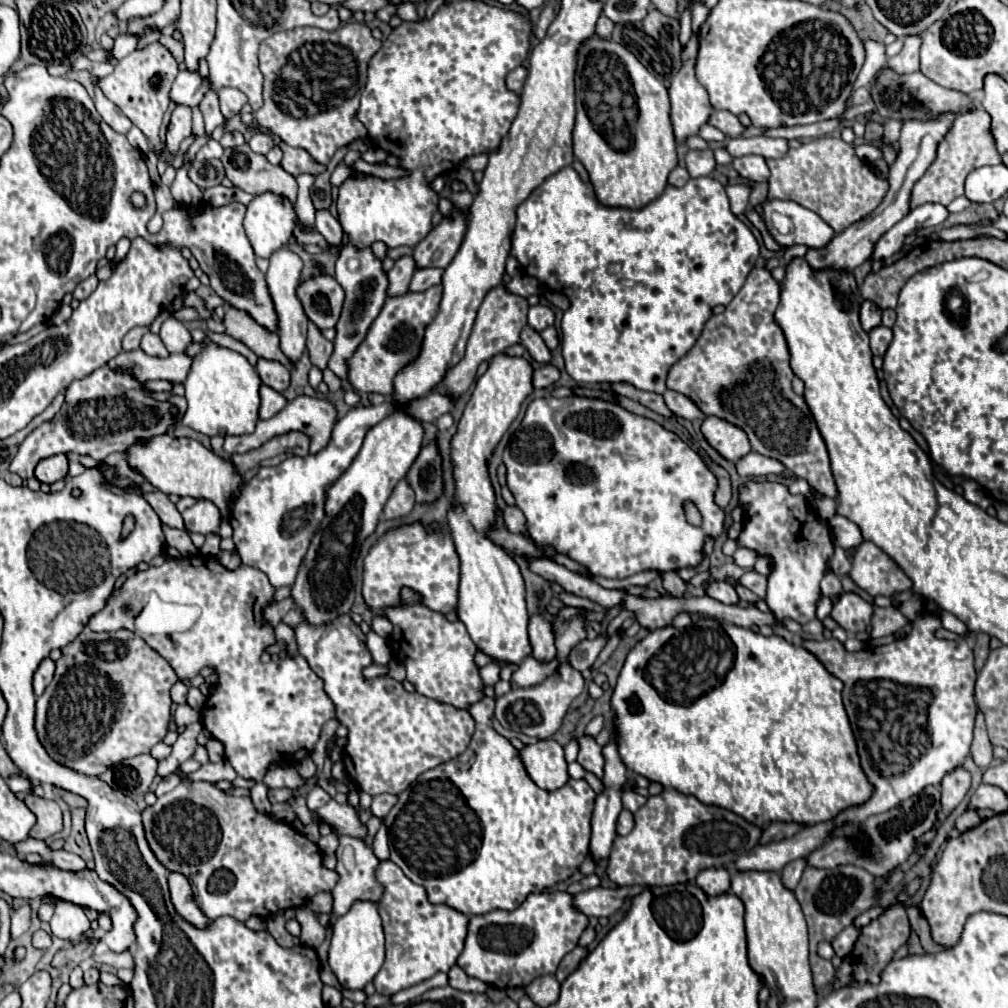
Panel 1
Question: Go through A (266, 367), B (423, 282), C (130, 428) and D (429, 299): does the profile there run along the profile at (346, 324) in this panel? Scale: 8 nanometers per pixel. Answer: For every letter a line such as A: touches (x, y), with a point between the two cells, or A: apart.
A: apart
B: apart
C: apart
D: touches (362, 341)

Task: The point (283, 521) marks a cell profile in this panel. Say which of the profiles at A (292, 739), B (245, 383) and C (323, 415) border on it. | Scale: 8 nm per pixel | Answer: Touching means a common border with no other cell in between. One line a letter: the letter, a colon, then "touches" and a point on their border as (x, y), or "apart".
A: touches (263, 573)
B: apart
C: touches (327, 442)

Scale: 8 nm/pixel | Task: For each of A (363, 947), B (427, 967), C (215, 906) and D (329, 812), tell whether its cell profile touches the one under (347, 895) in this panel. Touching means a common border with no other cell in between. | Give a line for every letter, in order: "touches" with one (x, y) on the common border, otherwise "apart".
A: touches (353, 903)
B: touches (378, 882)
C: touches (337, 880)
D: touches (351, 836)

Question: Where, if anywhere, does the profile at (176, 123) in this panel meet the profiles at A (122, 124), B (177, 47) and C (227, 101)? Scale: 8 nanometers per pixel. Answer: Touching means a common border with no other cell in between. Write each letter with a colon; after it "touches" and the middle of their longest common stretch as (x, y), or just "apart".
A: apart
B: apart
C: apart

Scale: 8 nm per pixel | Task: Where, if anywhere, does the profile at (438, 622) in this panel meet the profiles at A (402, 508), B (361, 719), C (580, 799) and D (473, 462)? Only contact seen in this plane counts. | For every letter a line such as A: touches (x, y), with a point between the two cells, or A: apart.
A: apart
B: touches (439, 701)
C: touches (474, 703)
D: touches (469, 634)

